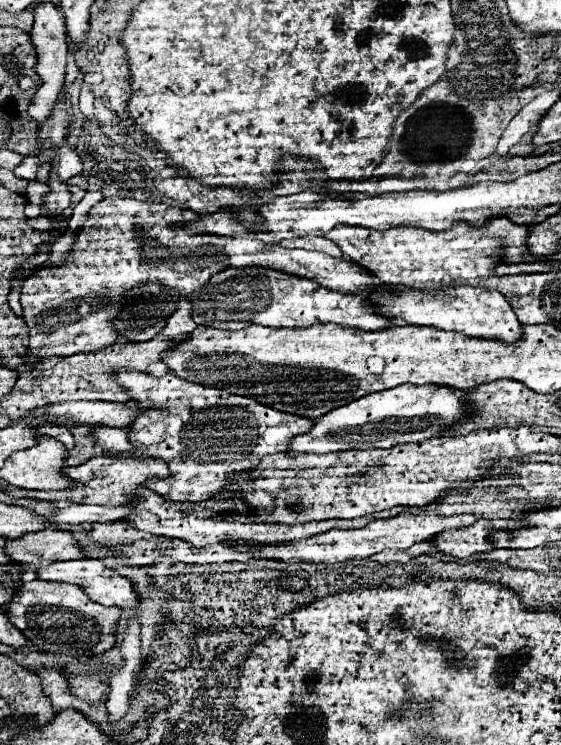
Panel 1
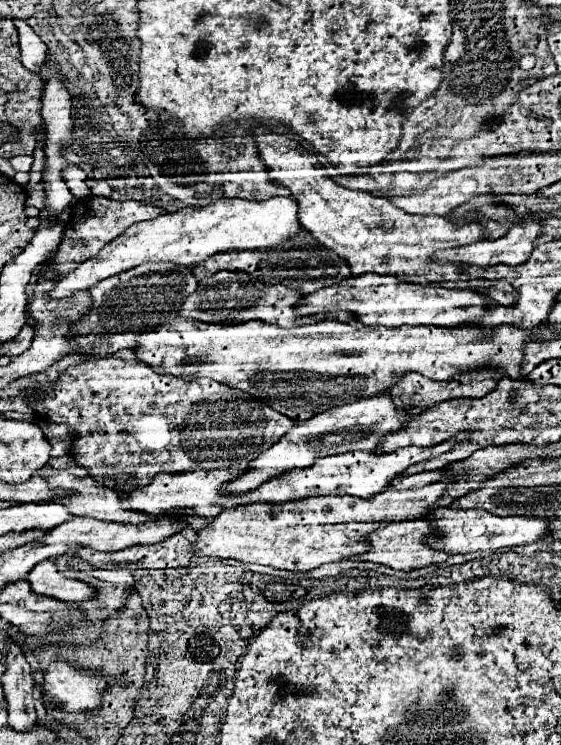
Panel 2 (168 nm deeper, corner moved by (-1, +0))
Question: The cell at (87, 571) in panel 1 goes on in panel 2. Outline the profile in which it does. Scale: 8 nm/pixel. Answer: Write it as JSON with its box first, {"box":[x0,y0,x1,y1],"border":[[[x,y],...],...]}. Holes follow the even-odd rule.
{"box":[27,559,95,601],"border":[[[49,559],[37,563],[29,571],[27,581],[33,593],[45,595],[45,597],[57,597],[61,601],[89,601],[95,595],[95,589],[85,585],[83,581],[63,577],[57,571],[55,561],[49,561]]]}

